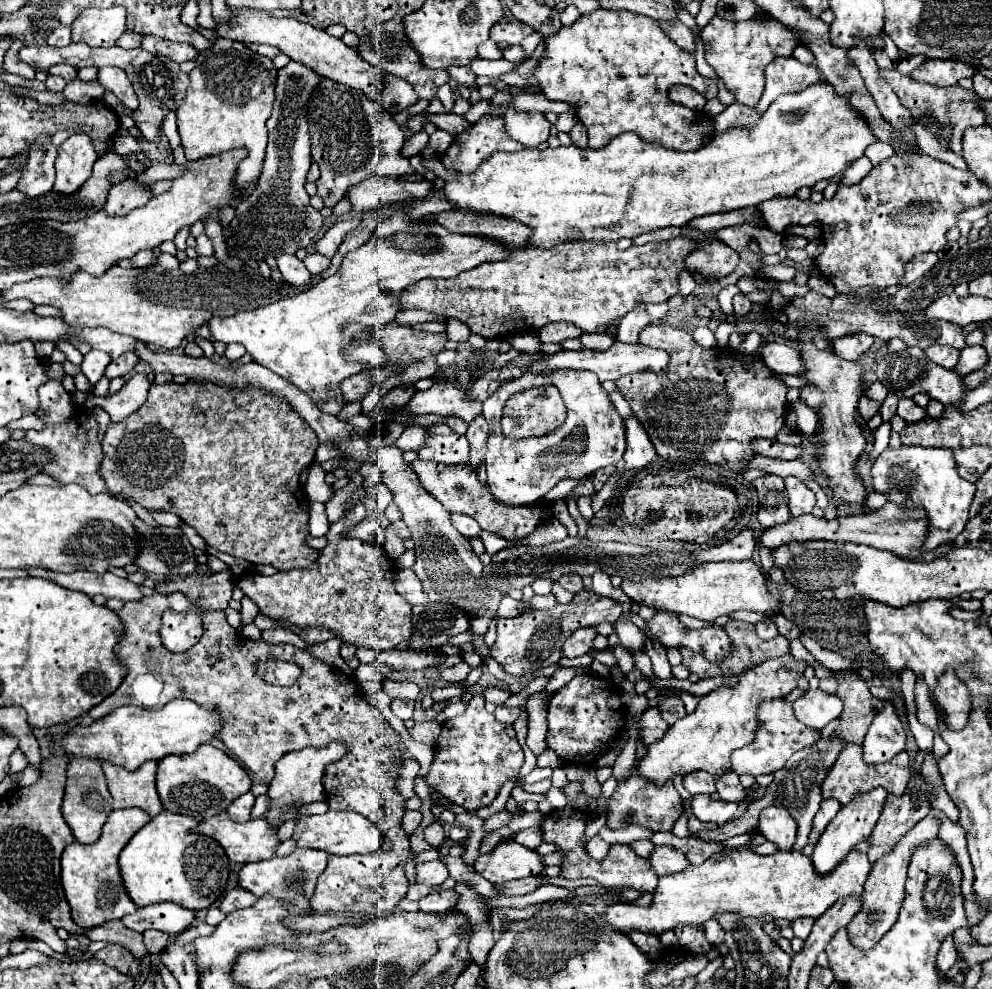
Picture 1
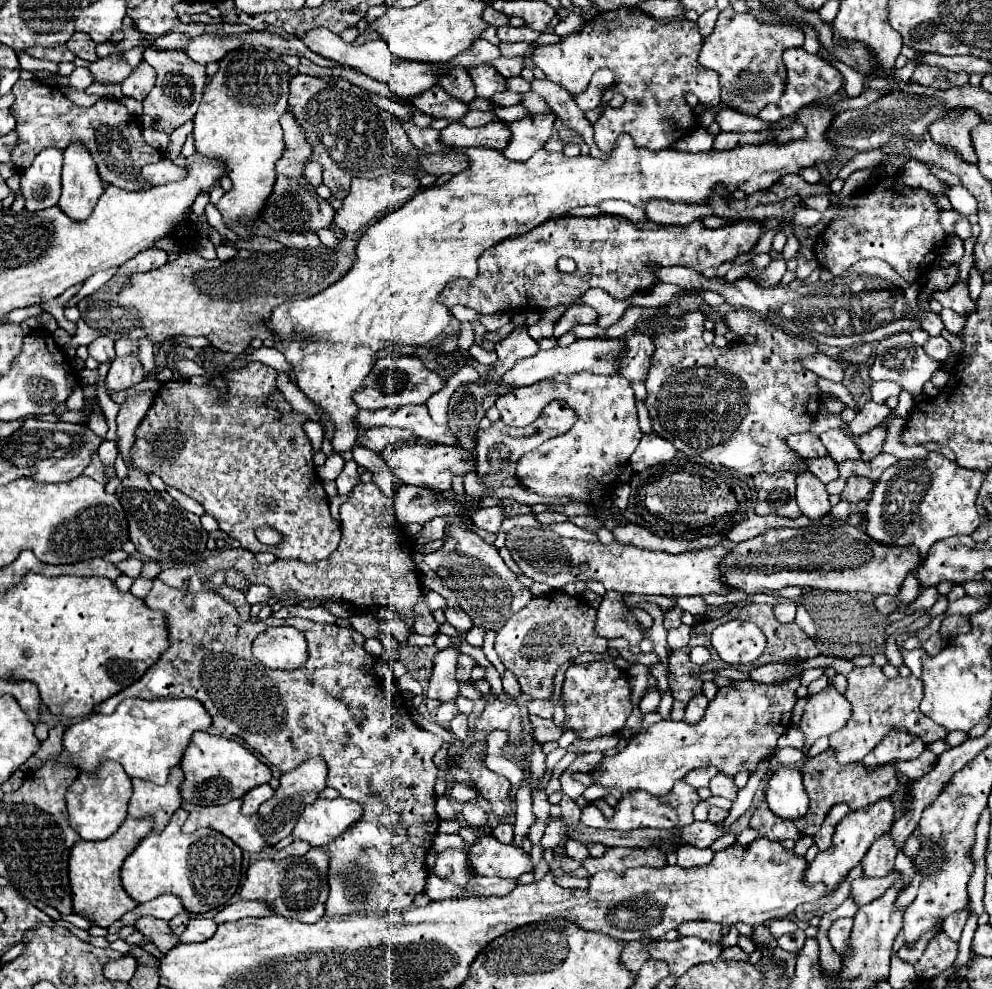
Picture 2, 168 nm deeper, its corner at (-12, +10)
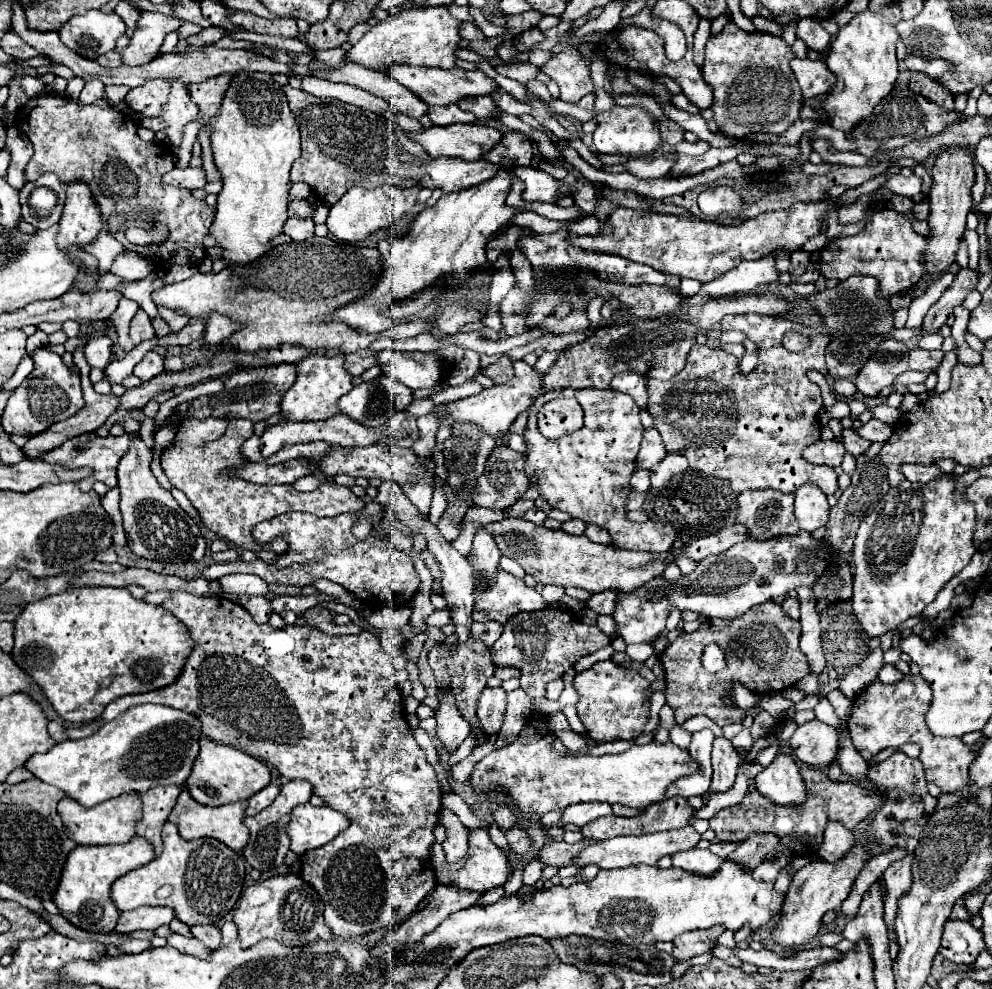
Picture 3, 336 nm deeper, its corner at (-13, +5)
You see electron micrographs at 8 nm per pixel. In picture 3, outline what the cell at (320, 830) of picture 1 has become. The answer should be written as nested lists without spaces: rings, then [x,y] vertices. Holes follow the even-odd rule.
[[[312,804],[296,806],[290,812],[290,824],[286,828],[290,838],[290,850],[302,856],[312,848],[328,844],[348,826],[350,820],[328,806],[312,806]]]

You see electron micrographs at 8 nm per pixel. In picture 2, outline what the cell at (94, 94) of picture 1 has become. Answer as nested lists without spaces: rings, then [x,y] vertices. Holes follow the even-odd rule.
[[[123,53],[89,63],[87,69],[97,83],[121,83],[131,73],[131,67],[123,61]]]

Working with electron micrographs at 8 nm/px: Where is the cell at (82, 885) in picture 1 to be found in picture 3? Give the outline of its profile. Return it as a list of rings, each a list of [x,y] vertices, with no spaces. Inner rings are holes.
[[[140,836],[114,846],[76,846],[64,862],[64,872],[52,900],[70,924],[88,932],[114,932],[120,910],[110,900],[110,888],[116,878],[148,864],[150,860],[154,860],[154,848]]]

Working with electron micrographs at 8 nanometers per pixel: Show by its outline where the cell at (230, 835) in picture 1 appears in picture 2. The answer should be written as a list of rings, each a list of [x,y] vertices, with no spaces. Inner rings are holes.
[[[241,799],[215,807],[197,807],[187,803],[185,809],[189,811],[189,819],[183,825],[183,833],[193,833],[201,827],[211,827],[235,841],[235,845],[239,845],[243,851],[261,853],[269,847],[257,827],[259,815],[243,815]]]

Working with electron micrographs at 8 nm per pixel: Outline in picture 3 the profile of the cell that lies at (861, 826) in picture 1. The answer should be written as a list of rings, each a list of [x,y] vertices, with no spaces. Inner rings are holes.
[[[854,846],[850,850],[850,854],[836,864],[814,862],[814,864],[806,864],[802,870],[798,870],[794,874],[790,890],[784,898],[782,914],[780,914],[780,920],[774,928],[772,940],[782,948],[804,946],[810,940],[814,940],[822,928],[822,916],[828,910],[838,910],[842,906],[842,902],[848,898],[848,892],[850,892],[856,876],[860,874],[862,866],[866,864],[866,860],[868,860],[868,854],[864,852],[864,848]]]

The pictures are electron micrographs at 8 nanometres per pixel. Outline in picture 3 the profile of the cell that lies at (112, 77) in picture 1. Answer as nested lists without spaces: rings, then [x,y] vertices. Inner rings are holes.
[[[150,80],[144,86],[132,88],[126,96],[126,104],[134,112],[140,112],[142,116],[160,116],[166,102],[168,102],[166,80]]]

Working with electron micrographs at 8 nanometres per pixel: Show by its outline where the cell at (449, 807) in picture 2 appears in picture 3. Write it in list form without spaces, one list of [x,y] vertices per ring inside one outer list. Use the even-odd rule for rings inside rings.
[[[472,830],[470,832],[470,848],[468,854],[464,856],[464,860],[456,862],[456,864],[442,864],[434,868],[436,872],[436,880],[440,884],[448,884],[454,888],[462,888],[462,890],[476,890],[476,892],[486,892],[494,886],[504,886],[506,876],[510,872],[510,862],[504,856],[504,852],[492,844],[490,836],[486,830]]]

